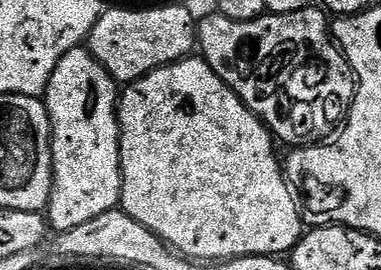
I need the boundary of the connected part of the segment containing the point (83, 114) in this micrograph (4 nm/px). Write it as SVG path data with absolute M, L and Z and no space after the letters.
M83 46L75 47L62 61L58 61L58 69L50 77L48 87L42 96L48 107L48 116L52 122L52 197L48 200L46 208L46 219L53 232L69 231L85 221L91 221L94 217L102 217L102 213L117 210L120 201L120 190L122 189L122 177L120 176L120 120L118 118L118 84L110 77L110 73L103 67L92 52Z

